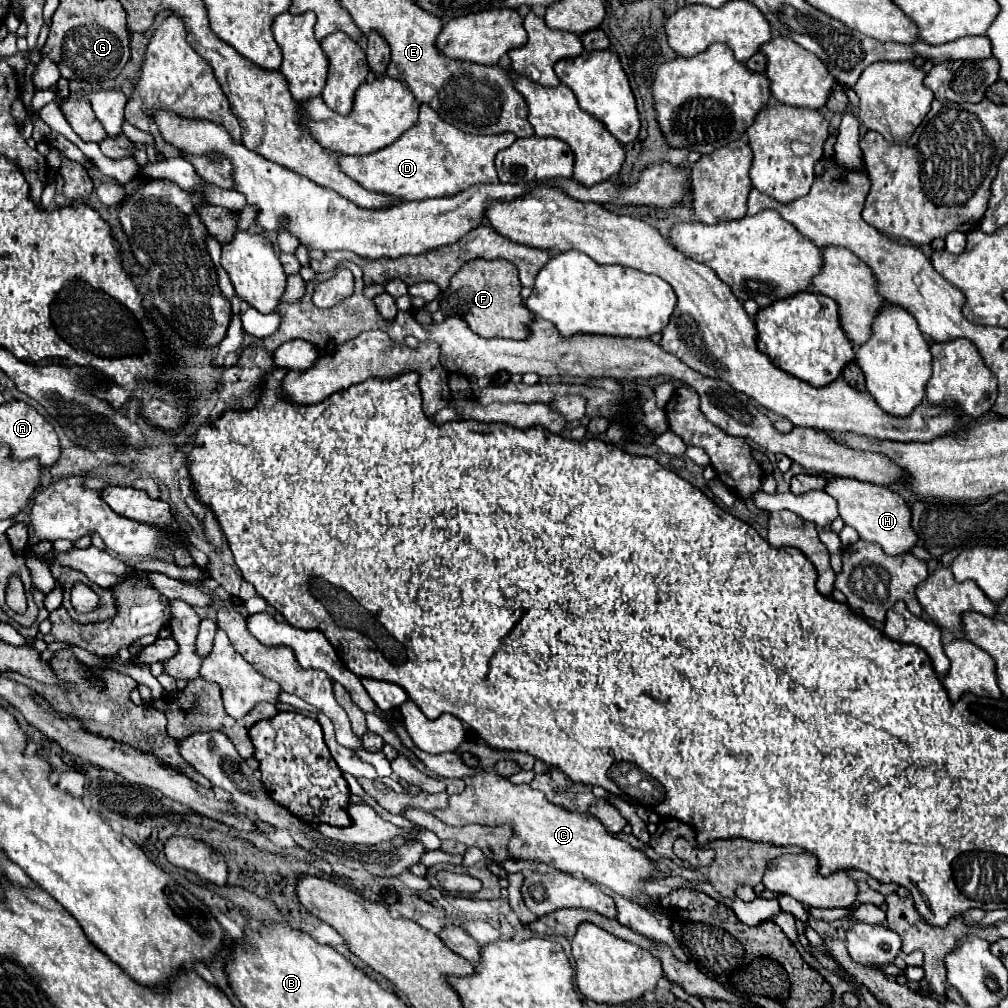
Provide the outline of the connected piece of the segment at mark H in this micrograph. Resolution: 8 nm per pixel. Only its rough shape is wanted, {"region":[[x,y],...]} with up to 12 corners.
{"region":[[830,480],[840,518],[886,554],[918,544],[898,492]]}

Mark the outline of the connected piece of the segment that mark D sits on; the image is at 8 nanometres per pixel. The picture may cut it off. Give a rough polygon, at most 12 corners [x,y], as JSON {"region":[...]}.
{"region":[[428,104],[384,150],[342,156],[350,178],[400,200],[498,184],[512,132],[462,132]]}

